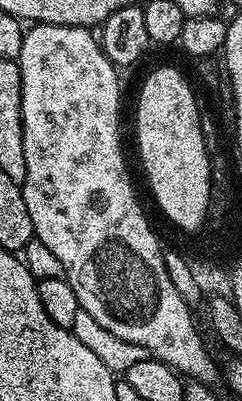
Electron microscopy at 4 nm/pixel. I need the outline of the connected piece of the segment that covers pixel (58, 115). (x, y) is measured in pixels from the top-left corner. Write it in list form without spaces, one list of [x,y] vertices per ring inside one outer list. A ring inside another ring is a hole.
[[[38,23],[29,26],[24,32],[21,55],[19,57],[20,80],[22,81],[22,121],[24,122],[24,148],[26,149],[26,177],[22,184],[26,209],[30,212],[30,221],[34,225],[34,239],[46,245],[50,253],[54,253],[63,267],[63,274],[68,284],[74,289],[74,297],[78,297],[80,310],[88,315],[102,329],[114,333],[122,341],[130,341],[130,345],[142,345],[149,356],[161,359],[166,365],[179,371],[181,376],[197,383],[215,384],[218,379],[218,363],[212,360],[196,323],[192,320],[193,308],[174,289],[174,281],[170,281],[170,273],[166,273],[164,260],[165,248],[160,247],[148,219],[144,216],[144,207],[136,196],[136,187],[128,176],[128,163],[124,160],[124,147],[120,144],[120,75],[116,64],[106,57],[100,40],[87,27],[71,27],[70,25],[50,25]]]

